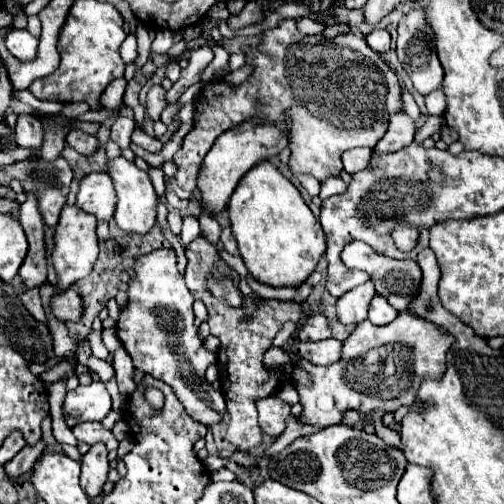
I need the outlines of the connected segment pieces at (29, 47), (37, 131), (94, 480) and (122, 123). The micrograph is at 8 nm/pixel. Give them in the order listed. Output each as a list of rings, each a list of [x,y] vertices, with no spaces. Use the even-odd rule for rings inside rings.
[[[12,28],[6,34],[6,48],[18,58],[18,60],[32,60],[36,58],[36,48],[38,48],[38,38],[30,34],[28,30],[18,30]]]
[[[18,114],[18,122],[14,128],[14,142],[22,148],[38,148],[42,144],[42,122],[34,114]]]
[[[96,442],[90,446],[90,450],[80,460],[80,464],[82,464],[80,484],[88,492],[88,496],[92,496],[92,498],[96,498],[102,492],[102,484],[106,482],[106,474],[110,468],[106,454],[108,454],[106,446]]]
[[[118,116],[116,122],[114,122],[114,126],[112,126],[110,138],[112,138],[120,148],[128,148],[128,146],[130,146],[130,136],[132,136],[134,128],[136,128],[136,124],[134,124],[132,118],[128,118],[128,116]]]

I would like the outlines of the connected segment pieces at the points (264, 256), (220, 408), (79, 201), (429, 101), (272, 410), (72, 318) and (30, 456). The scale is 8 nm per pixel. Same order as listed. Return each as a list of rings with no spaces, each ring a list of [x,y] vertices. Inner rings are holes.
[[[270,162],[250,168],[238,182],[228,214],[248,272],[270,286],[298,286],[316,268],[326,250],[326,238],[318,218],[302,200],[298,188]]]
[[[160,248],[136,258],[134,272],[136,276],[128,290],[128,306],[120,312],[116,332],[136,370],[156,376],[156,380],[172,386],[194,420],[206,426],[222,422],[222,412],[226,412],[224,396],[204,378],[206,368],[216,360],[216,356],[198,354],[198,328],[194,326],[192,312],[194,296],[188,292],[184,276],[178,272],[176,250]]]
[[[92,172],[82,178],[80,190],[76,194],[76,206],[92,216],[98,222],[112,220],[116,206],[116,192],[112,180],[106,172]]]
[[[441,89],[435,90],[425,97],[425,106],[429,115],[439,116],[446,110],[446,97]]]
[[[270,396],[256,402],[260,428],[270,436],[280,436],[286,428],[286,420],[292,416],[290,404],[278,396]]]
[[[68,288],[52,298],[52,314],[62,322],[78,322],[84,316],[84,302],[76,288]]]
[[[40,440],[38,444],[34,444],[34,446],[24,446],[24,448],[4,466],[6,476],[8,476],[12,483],[14,483],[19,476],[22,476],[22,474],[28,474],[28,472],[32,470],[34,462],[40,458],[40,454],[42,454],[44,448],[46,448],[46,444],[44,444],[42,440]]]

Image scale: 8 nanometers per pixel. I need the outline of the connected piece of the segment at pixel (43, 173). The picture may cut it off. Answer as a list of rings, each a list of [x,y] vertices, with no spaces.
[[[58,156],[54,162],[26,158],[4,166],[4,174],[8,178],[20,180],[26,194],[34,192],[34,196],[38,198],[40,214],[48,226],[58,224],[58,216],[62,206],[66,204],[74,176],[70,164],[62,156]]]

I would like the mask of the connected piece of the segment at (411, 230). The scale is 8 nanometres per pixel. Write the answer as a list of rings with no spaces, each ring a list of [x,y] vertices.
[[[400,222],[400,224],[392,230],[392,240],[394,240],[396,248],[400,248],[402,252],[408,252],[408,248],[416,246],[416,240],[418,240],[418,228]]]

